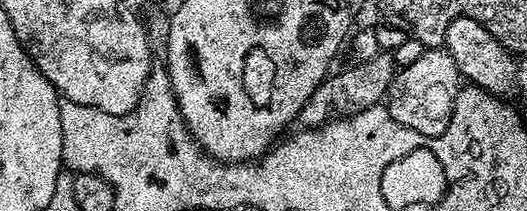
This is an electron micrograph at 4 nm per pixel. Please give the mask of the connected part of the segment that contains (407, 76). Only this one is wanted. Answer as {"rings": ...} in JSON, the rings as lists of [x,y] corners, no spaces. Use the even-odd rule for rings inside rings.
{"rings":[[[443,46],[424,48],[421,53],[421,56],[414,57],[405,68],[403,65],[396,75],[392,77],[388,87],[386,107],[390,118],[394,118],[394,122],[402,122],[402,126],[406,126],[410,130],[414,130],[426,137],[440,136],[446,130],[446,126],[450,125],[456,99],[462,87],[462,77],[454,58],[448,53],[447,48]]]}

